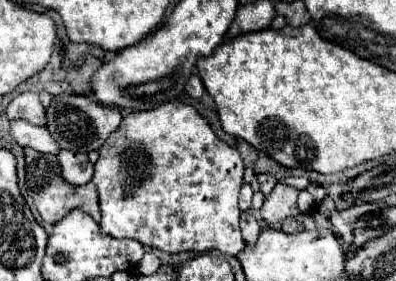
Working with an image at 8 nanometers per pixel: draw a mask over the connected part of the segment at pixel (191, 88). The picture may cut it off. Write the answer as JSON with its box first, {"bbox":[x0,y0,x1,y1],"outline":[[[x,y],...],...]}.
{"bbox":[186,73,206,99],"outline":[[[194,73],[192,79],[188,79],[188,83],[186,83],[186,93],[188,93],[190,97],[194,97],[194,99],[200,99],[200,97],[204,95],[204,91],[206,91],[206,89],[204,89],[200,77]]]}

